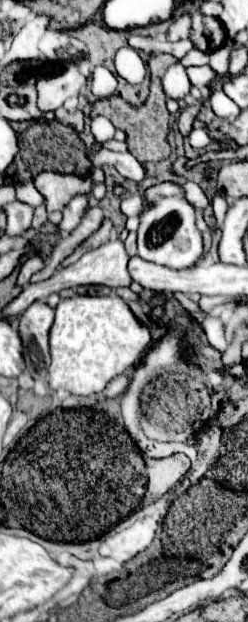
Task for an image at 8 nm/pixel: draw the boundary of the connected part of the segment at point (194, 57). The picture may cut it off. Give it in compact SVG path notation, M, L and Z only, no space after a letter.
M191 49L183 59L181 59L181 65L183 67L201 67L201 65L207 65L209 63L209 55L207 53L201 53L197 49Z

